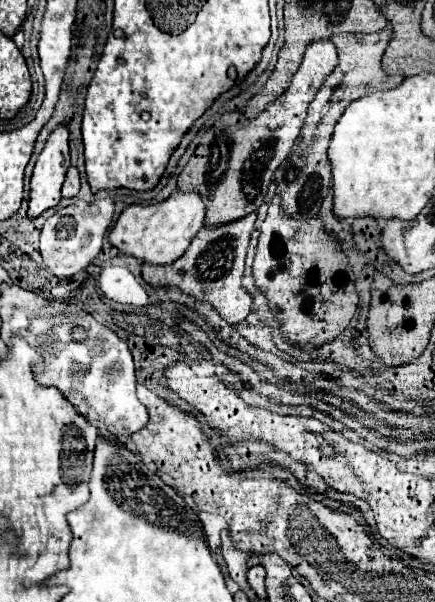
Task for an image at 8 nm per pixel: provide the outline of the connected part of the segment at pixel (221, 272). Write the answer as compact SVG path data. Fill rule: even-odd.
M255 214L245 216L245 220L237 220L233 224L223 224L217 228L201 228L201 232L193 238L187 252L173 264L153 266L143 264L143 280L153 288L161 286L177 286L181 292L209 302L215 312L227 320L231 326L237 326L251 312L251 296L241 288L245 254L249 246L249 236L255 228Z

